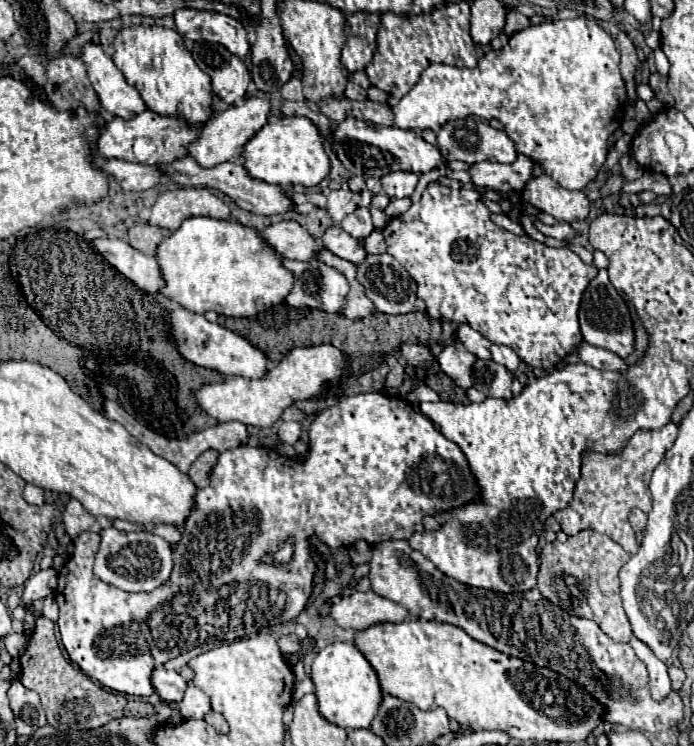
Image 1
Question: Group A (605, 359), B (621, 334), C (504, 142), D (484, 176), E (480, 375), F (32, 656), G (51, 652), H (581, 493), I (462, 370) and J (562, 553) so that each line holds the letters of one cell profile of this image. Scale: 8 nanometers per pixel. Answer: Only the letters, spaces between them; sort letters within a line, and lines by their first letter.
A
B
C
D
E
F G
H
I
J

